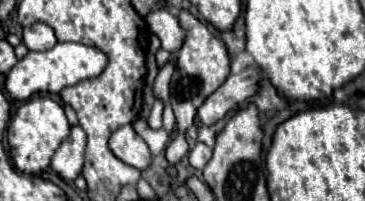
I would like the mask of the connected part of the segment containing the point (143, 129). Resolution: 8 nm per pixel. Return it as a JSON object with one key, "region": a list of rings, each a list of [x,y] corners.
{"region":[[[138,118],[132,126],[134,126],[134,130],[144,138],[144,142],[148,144],[148,148],[150,148],[150,152],[152,152],[154,156],[160,154],[160,152],[166,148],[166,144],[168,144],[168,140],[170,140],[170,134],[168,134],[164,128],[152,130],[152,128],[148,126],[146,118]]]}

